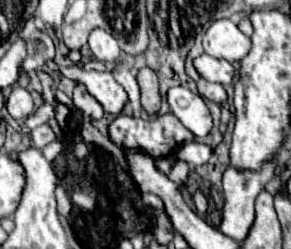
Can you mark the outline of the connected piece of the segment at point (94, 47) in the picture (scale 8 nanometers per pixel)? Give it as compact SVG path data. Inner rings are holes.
M94 28L90 32L88 46L90 46L94 58L100 62L116 62L120 56L120 48L118 48L116 38L102 28Z

